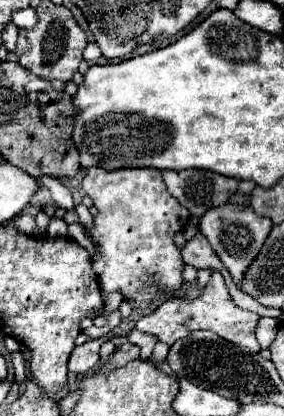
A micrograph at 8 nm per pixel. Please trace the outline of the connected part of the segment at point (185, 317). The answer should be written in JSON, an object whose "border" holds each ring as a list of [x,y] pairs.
{"border":[[[213,272],[209,284],[205,286],[201,298],[197,298],[195,302],[185,302],[185,300],[167,300],[163,302],[157,310],[153,310],[151,314],[139,318],[135,322],[135,328],[147,334],[153,334],[159,342],[173,346],[175,340],[195,332],[195,330],[213,330],[217,332],[221,338],[239,344],[239,346],[249,346],[251,352],[259,352],[259,342],[255,338],[255,326],[257,326],[259,316],[253,312],[247,312],[239,306],[235,306],[235,302],[231,300],[225,284],[223,284],[223,276],[219,272]]]}

